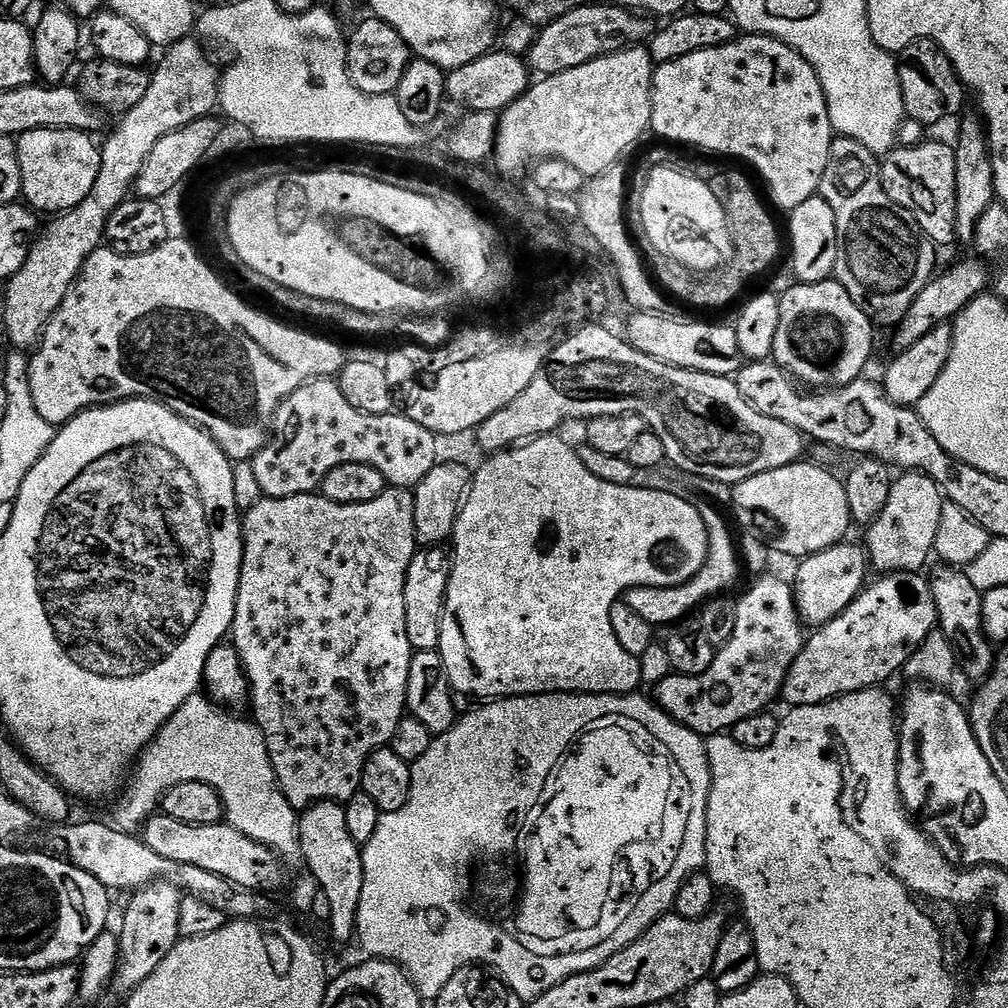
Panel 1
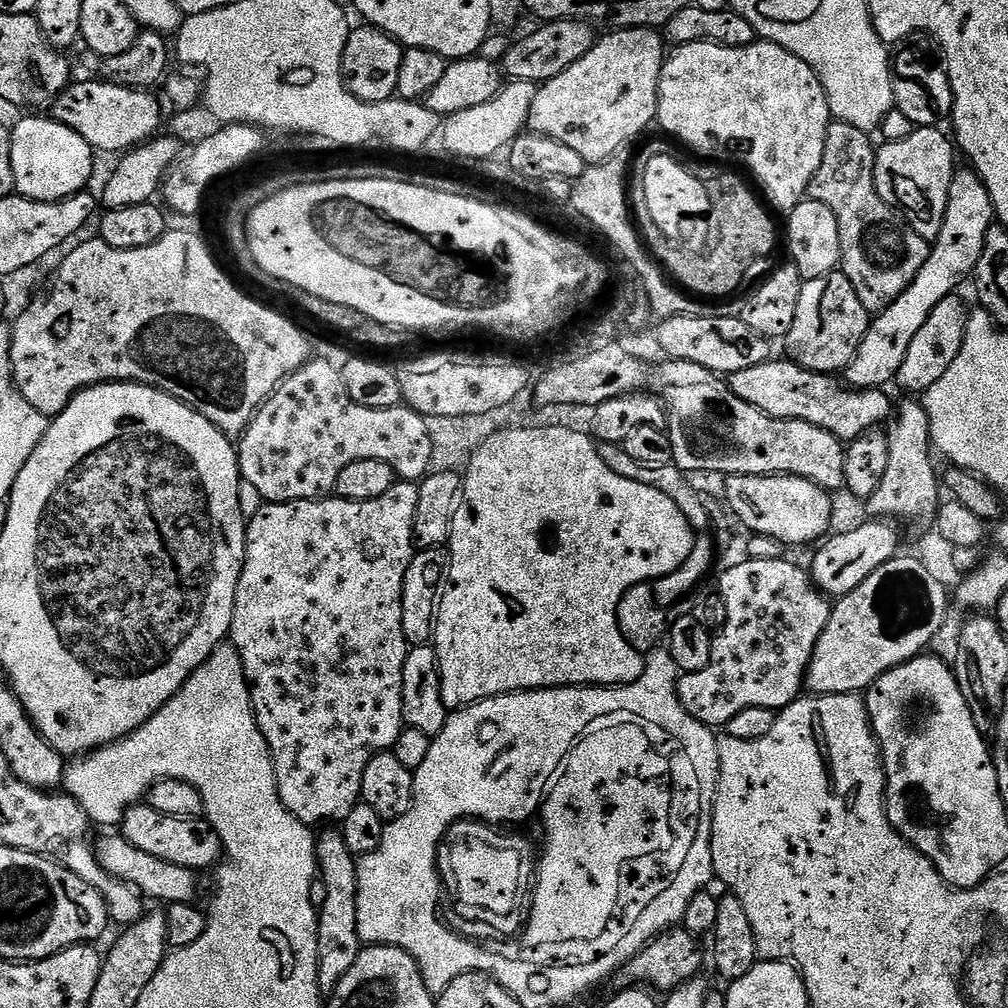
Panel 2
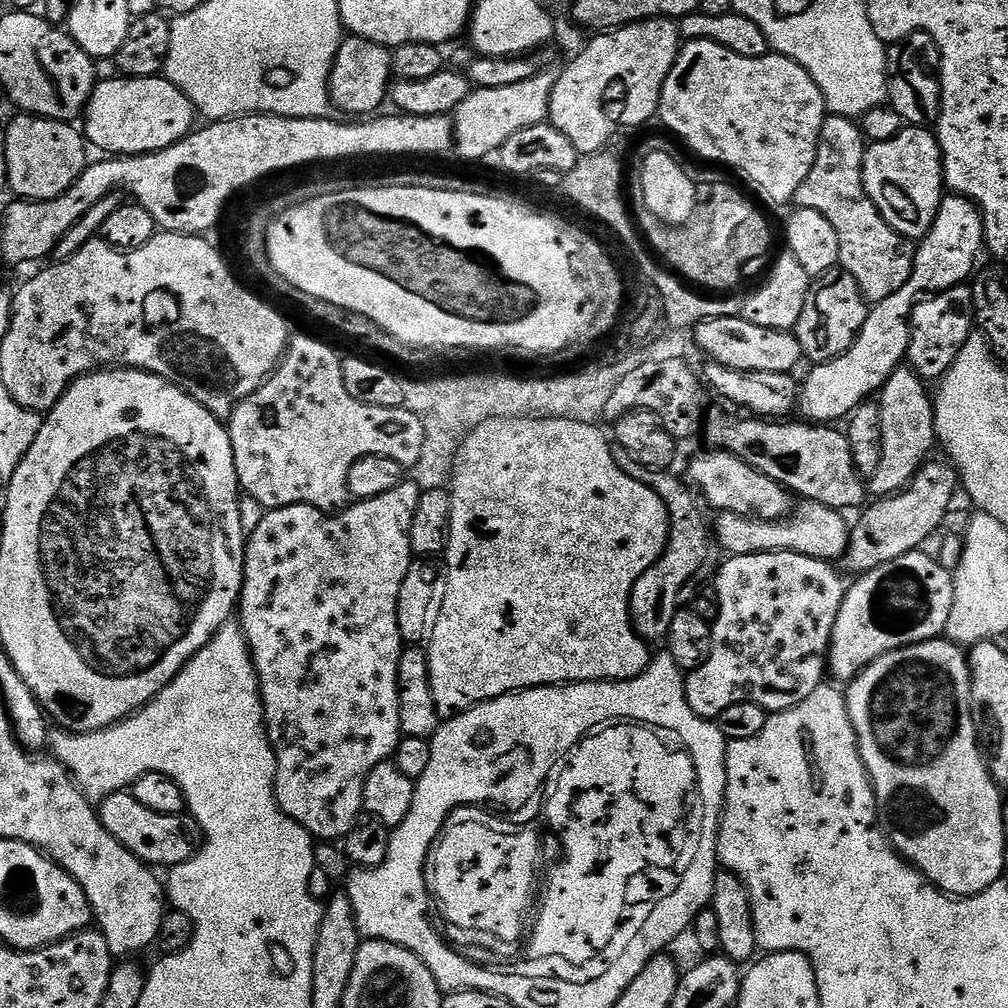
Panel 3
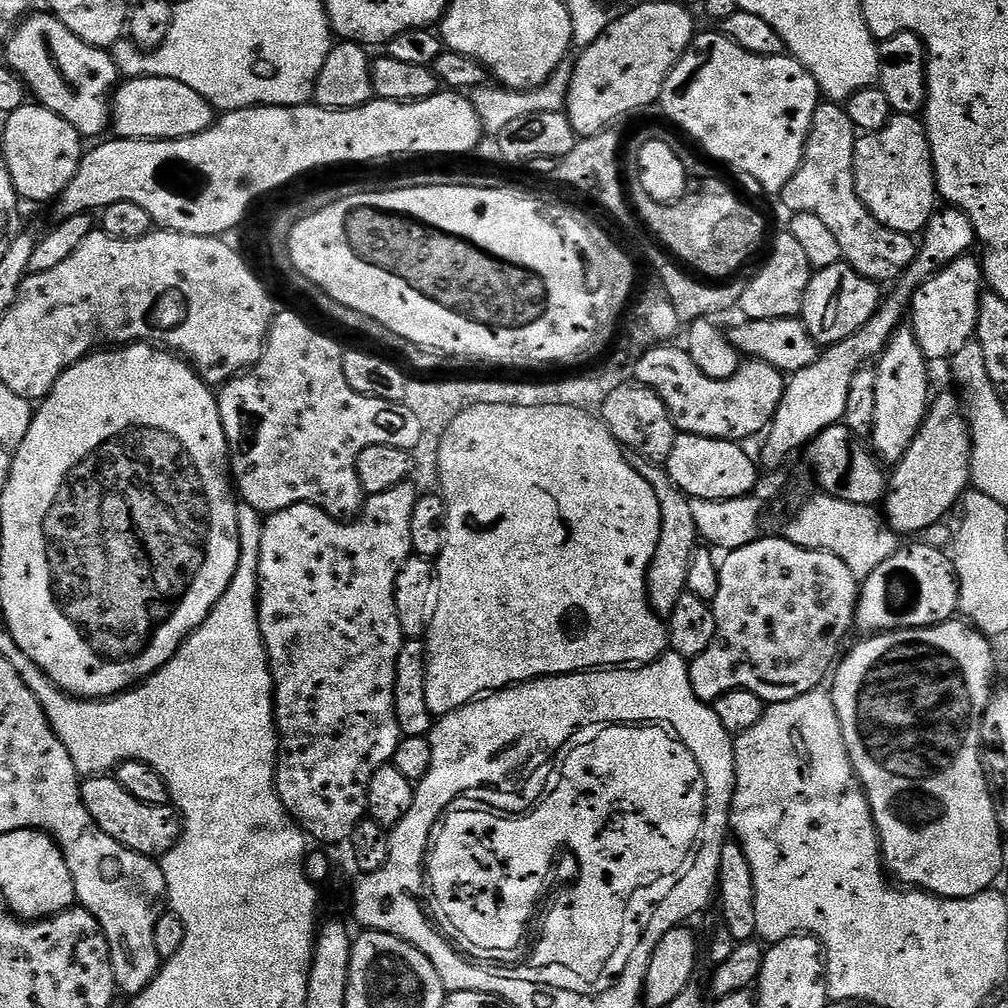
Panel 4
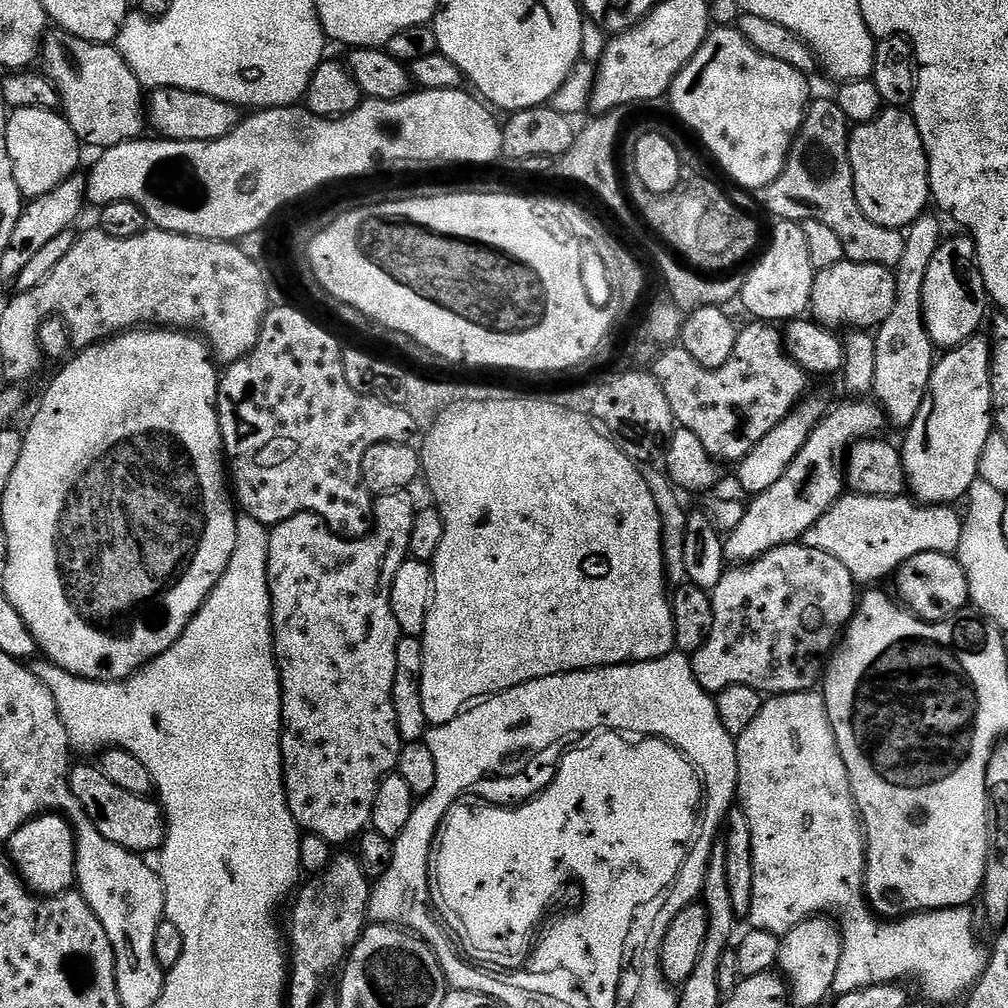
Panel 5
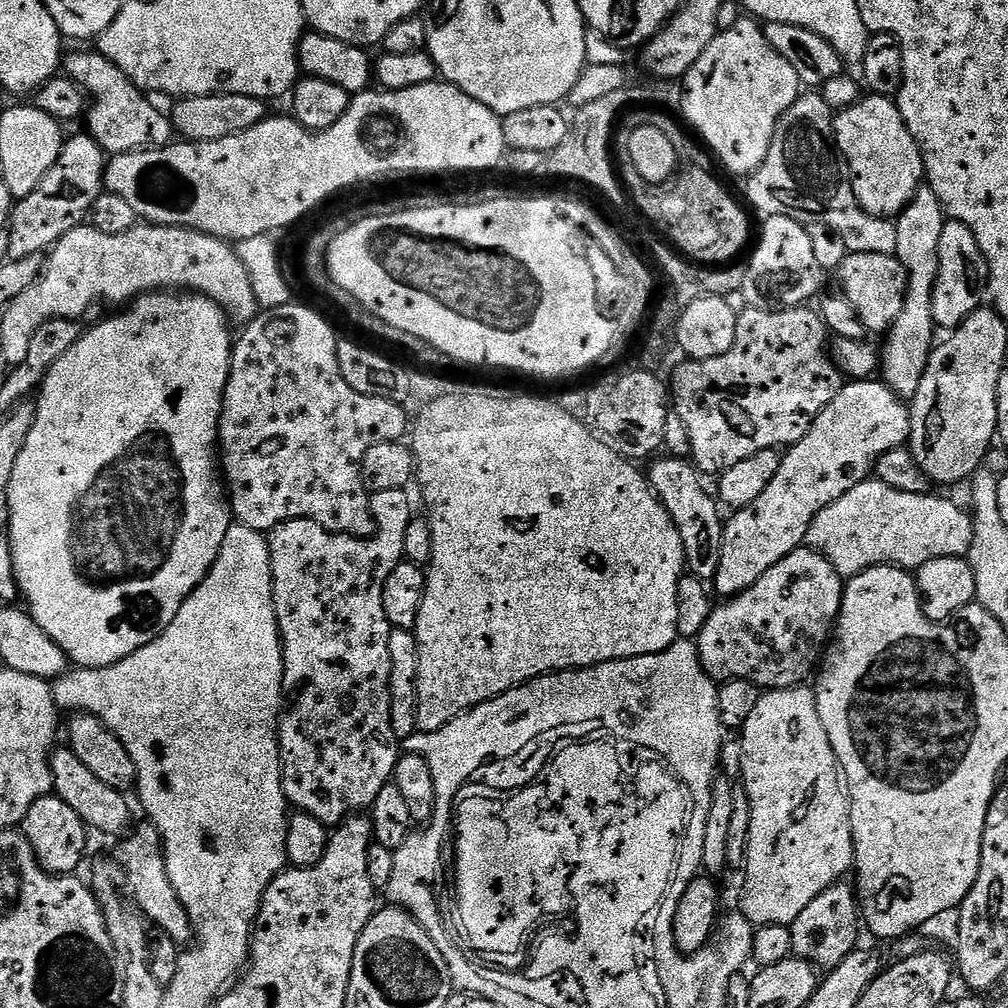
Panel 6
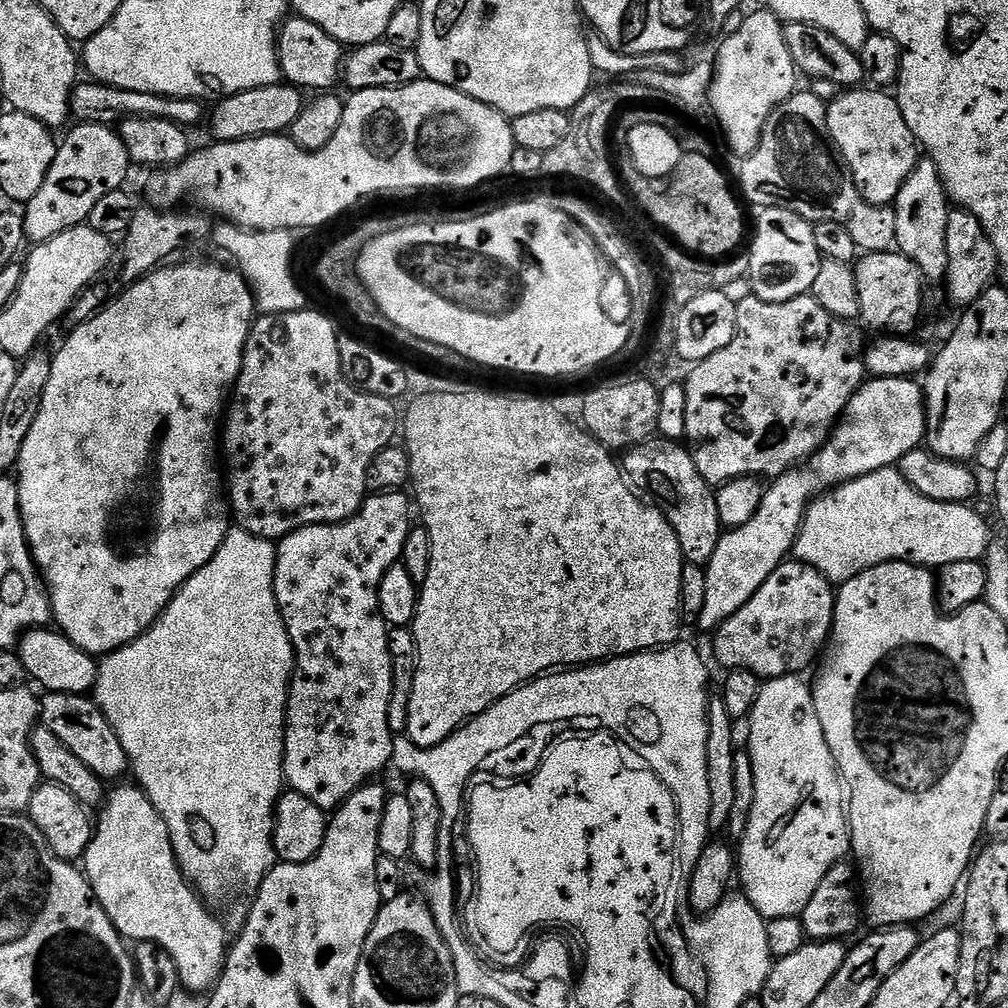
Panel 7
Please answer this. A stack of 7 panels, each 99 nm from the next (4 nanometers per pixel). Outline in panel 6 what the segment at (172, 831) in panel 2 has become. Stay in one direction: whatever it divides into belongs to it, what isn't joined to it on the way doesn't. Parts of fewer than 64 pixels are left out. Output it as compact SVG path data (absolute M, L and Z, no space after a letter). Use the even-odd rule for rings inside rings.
M67 746L57 747L53 751L52 787L55 795L60 796L62 802L66 802L66 806L78 810L78 818L82 818L82 822L88 825L93 833L105 832L108 836L120 838L133 827L129 797L114 790L114 786L106 786L106 782L101 782Z

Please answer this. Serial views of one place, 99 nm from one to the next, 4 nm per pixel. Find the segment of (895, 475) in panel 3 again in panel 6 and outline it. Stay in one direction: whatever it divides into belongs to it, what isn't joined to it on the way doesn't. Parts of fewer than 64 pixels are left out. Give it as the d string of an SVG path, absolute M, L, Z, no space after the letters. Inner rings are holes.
M927 186L921 187L895 221L898 230L898 250L895 256L906 270L908 285L902 310L894 326L883 337L879 371L882 373L882 383L905 402L911 402L918 394L918 386L922 386L922 378L926 374L928 363L932 361L934 341L937 339L934 282L938 282L938 241L942 239L945 223L944 207Z

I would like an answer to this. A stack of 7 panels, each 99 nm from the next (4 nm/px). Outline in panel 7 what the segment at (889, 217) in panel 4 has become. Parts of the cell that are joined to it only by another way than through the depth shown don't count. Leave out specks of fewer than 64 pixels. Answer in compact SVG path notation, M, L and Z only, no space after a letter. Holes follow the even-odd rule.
M864 90L841 91L828 104L828 139L862 198L874 206L892 206L916 165L918 145L895 95L884 90L860 91Z

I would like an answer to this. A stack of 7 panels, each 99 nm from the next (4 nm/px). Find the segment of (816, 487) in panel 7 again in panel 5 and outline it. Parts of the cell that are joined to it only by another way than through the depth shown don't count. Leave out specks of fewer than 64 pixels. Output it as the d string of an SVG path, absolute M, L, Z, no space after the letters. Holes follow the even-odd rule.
M848 398L845 404L838 405L833 412L831 409L824 419L816 425L810 438L806 438L806 446L802 446L802 450L798 450L798 458L794 458L794 462L790 462L790 466L786 466L786 474L782 474L782 478L778 478L778 482L774 482L774 486L770 486L770 490L751 497L750 503L752 505L741 516L739 513L738 519L733 523L732 530L727 533L724 542L725 561L732 566L750 564L762 554L766 554L778 546L803 541L810 526L814 526L814 522L818 522L818 518L822 514L826 514L826 510L833 508L837 500L845 495L846 453L848 449L858 440L879 437L883 433L880 432L883 428L886 428L884 411L880 409L879 404L871 399Z

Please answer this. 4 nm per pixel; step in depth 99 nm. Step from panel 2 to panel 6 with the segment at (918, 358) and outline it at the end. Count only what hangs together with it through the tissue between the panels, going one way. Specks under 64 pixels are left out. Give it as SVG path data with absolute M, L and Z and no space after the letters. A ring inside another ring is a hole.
M948 220L942 230L942 239L938 241L938 282L934 282L934 318L941 329L955 330L960 324L966 322L976 309L981 307L988 282L988 263L978 246L978 238L970 234L966 226L957 220Z

